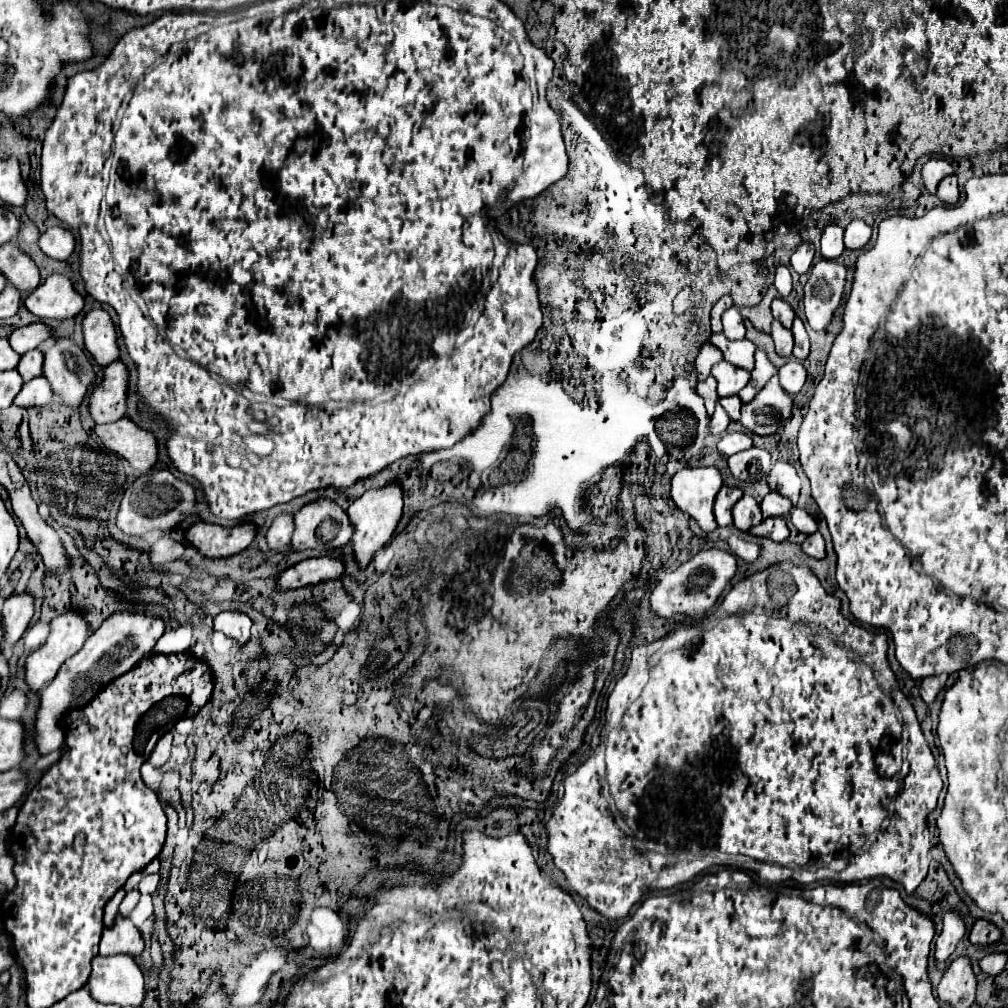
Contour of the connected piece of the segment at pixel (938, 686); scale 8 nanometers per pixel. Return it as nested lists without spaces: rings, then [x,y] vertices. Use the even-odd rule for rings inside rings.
[[[935,675],[935,677],[925,677],[923,683],[921,683],[921,697],[927,705],[933,705],[935,697],[939,695],[939,691],[945,687],[945,681],[947,681],[947,675]]]

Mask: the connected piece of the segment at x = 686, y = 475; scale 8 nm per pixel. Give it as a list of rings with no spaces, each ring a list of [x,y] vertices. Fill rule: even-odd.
[[[717,467],[681,469],[673,477],[671,497],[681,511],[687,511],[691,517],[695,517],[699,527],[709,533],[717,527],[713,503],[721,487],[723,479]]]

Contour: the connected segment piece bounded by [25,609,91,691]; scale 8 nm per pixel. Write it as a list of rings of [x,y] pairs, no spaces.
[[[75,609],[65,611],[63,615],[51,621],[51,633],[43,647],[33,651],[27,657],[25,679],[31,691],[39,691],[47,681],[53,679],[57,669],[75,655],[87,641],[91,627],[87,625],[85,615],[75,613]]]

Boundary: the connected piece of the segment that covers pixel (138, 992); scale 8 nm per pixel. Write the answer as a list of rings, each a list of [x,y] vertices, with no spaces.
[[[95,955],[87,987],[99,1003],[139,1007],[145,999],[145,979],[137,961],[127,955]]]

